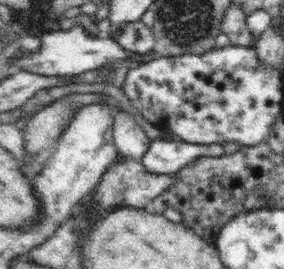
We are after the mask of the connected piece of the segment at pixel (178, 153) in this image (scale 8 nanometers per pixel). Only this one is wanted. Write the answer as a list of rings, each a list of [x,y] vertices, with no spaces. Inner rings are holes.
[[[181,139],[153,140],[141,157],[148,173],[155,175],[177,174],[181,169],[195,162],[202,155],[217,157],[223,153],[215,151],[217,145],[187,143]]]

